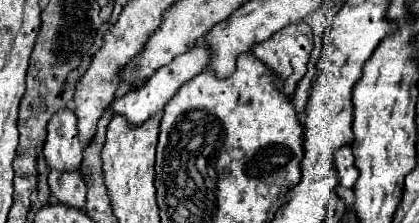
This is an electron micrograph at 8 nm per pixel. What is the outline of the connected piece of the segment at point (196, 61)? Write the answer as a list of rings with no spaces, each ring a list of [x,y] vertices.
[[[193,46],[189,52],[185,52],[185,56],[177,56],[171,64],[167,64],[165,68],[159,68],[153,78],[149,78],[139,90],[133,90],[133,94],[125,94],[121,98],[115,98],[111,104],[111,114],[113,116],[123,116],[127,120],[129,126],[141,126],[145,120],[149,120],[151,116],[159,114],[165,104],[177,94],[177,90],[191,80],[193,76],[201,74],[205,70],[205,66],[209,64],[209,52],[205,52],[205,48],[197,48]]]

